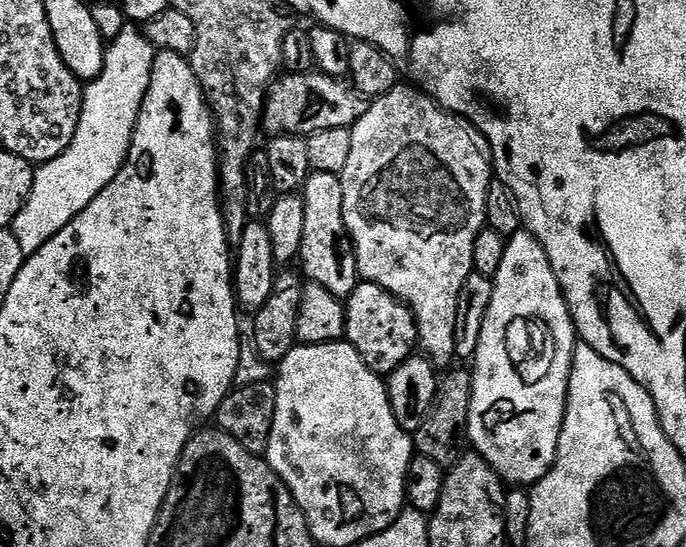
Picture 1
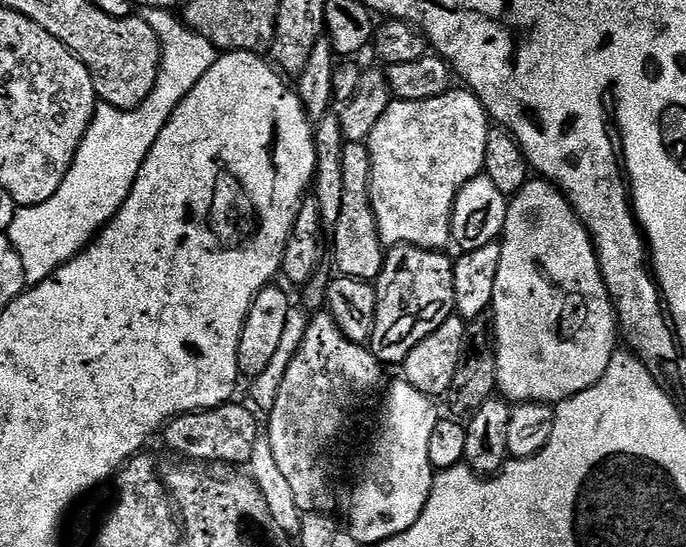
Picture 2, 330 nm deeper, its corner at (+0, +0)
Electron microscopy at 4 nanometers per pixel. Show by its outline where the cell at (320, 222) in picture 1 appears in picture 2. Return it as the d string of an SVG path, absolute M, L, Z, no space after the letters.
M345 143L342 174L346 177L346 187L342 190L342 214L338 214L338 222L330 236L332 252L336 255L335 271L342 276L374 282L380 277L386 246L380 240L378 222L372 209L372 162L367 143Z

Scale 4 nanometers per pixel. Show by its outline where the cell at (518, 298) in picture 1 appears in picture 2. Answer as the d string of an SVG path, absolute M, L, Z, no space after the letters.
M532 178L517 196L508 201L508 213L506 214L506 226L504 235L499 241L502 250L502 262L498 262L498 278L494 282L494 298L490 309L494 331L494 347L496 350L496 386L499 395L509 402L516 404L550 404L559 405L561 400L569 400L571 396L582 394L590 386L594 386L606 374L610 366L610 358L617 351L616 336L618 340L618 321L616 319L616 305L612 302L612 296L604 281L604 275L600 269L600 259L596 256L596 246L592 237L588 235L588 229L576 216L572 203L565 198L563 192L554 184L549 184L543 178Z

